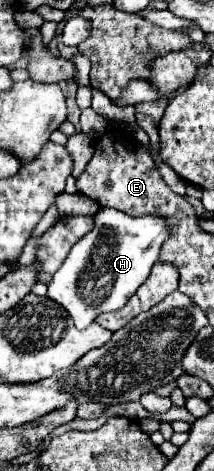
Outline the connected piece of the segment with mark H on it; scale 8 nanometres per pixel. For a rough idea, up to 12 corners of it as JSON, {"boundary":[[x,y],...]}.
{"boundary":[[100,208],[48,284],[82,330],[116,312],[170,238]]}

